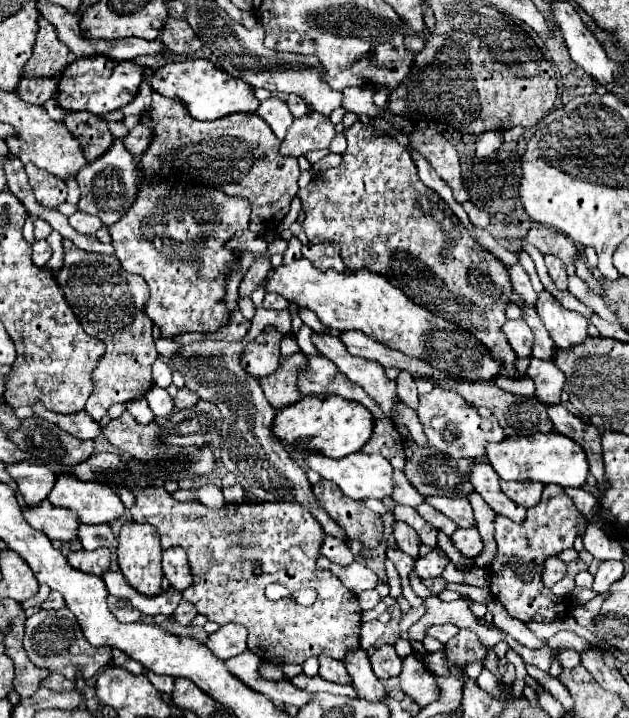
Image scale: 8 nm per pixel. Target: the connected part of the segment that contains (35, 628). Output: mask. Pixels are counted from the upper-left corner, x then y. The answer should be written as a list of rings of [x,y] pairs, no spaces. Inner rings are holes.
[[[67,608],[63,610],[39,610],[37,614],[29,616],[25,622],[25,636],[23,648],[29,654],[29,660],[37,668],[47,668],[51,672],[59,672],[71,682],[81,682],[93,678],[101,668],[105,668],[111,660],[109,646],[89,646],[81,632],[81,626],[69,614]]]

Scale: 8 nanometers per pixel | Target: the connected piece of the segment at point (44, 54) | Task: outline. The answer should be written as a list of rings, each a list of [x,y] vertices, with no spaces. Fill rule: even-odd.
[[[39,18],[37,24],[39,24],[37,42],[33,48],[33,56],[23,66],[23,76],[57,78],[57,74],[61,74],[63,68],[67,66],[69,48],[57,38],[57,30],[51,22],[45,22],[45,18]]]

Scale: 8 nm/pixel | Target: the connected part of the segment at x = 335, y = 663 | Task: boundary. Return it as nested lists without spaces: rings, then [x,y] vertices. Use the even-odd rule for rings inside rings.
[[[319,656],[319,676],[337,682],[337,684],[351,684],[349,672],[341,660],[333,660],[329,656]]]

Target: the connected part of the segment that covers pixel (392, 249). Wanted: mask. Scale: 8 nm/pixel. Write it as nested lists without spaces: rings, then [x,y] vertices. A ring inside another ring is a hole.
[[[357,120],[351,128],[345,128],[345,138],[347,138],[347,144],[349,144],[349,146],[347,146],[347,152],[343,154],[341,164],[339,164],[337,168],[331,168],[331,170],[323,172],[323,174],[315,176],[307,188],[303,188],[303,190],[297,192],[297,196],[299,196],[299,200],[301,200],[301,210],[305,212],[303,230],[305,230],[307,238],[309,238],[309,242],[311,242],[311,244],[323,244],[323,242],[335,242],[335,244],[339,244],[339,248],[341,248],[341,258],[343,258],[347,270],[357,272],[357,270],[361,270],[361,268],[367,268],[367,270],[371,270],[371,272],[377,272],[377,274],[387,276],[389,282],[391,282],[393,286],[397,286],[403,294],[407,294],[413,302],[417,302],[419,306],[425,306],[425,308],[427,308],[429,312],[433,312],[435,316],[441,316],[441,318],[445,318],[445,320],[449,320],[449,322],[459,324],[463,330],[467,330],[467,332],[471,332],[475,338],[479,338],[479,340],[489,348],[489,352],[493,354],[493,358],[497,358],[499,362],[503,362],[503,366],[505,366],[507,372],[513,372],[513,362],[515,362],[517,356],[513,354],[513,350],[511,350],[507,338],[505,338],[503,332],[501,332],[501,326],[503,326],[503,322],[507,320],[507,318],[505,318],[505,306],[509,304],[509,298],[511,298],[511,292],[513,292],[509,274],[505,272],[503,264],[501,264],[491,252],[487,252],[479,242],[475,242],[475,240],[469,236],[469,232],[465,230],[465,226],[461,226],[459,218],[449,210],[449,206],[447,206],[445,202],[441,202],[441,198],[435,194],[435,190],[429,190],[429,188],[419,180],[419,176],[417,176],[417,166],[415,166],[415,162],[411,160],[411,152],[409,152],[407,146],[401,146],[393,136],[377,136],[377,132],[373,132],[373,128],[371,128],[369,124],[363,124],[363,122],[359,122],[359,120]]]

